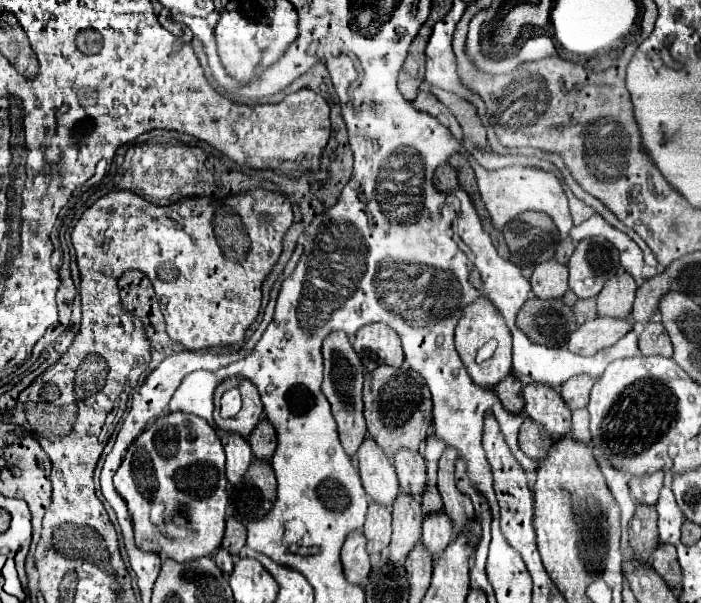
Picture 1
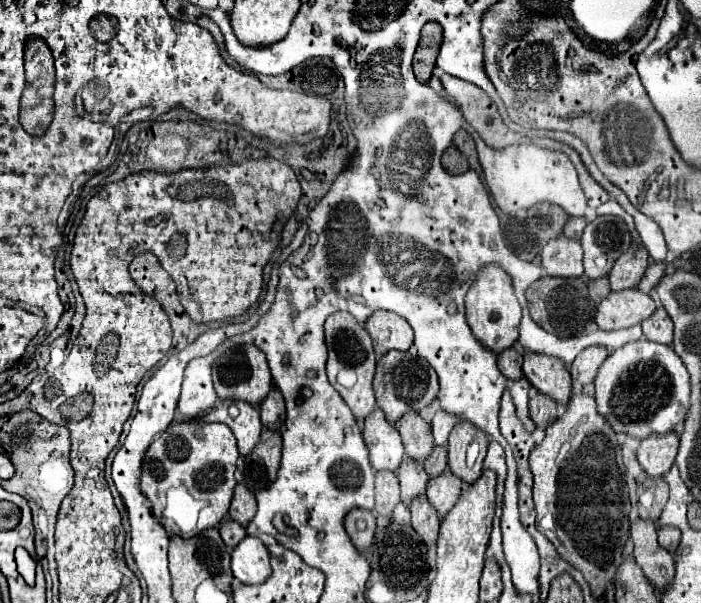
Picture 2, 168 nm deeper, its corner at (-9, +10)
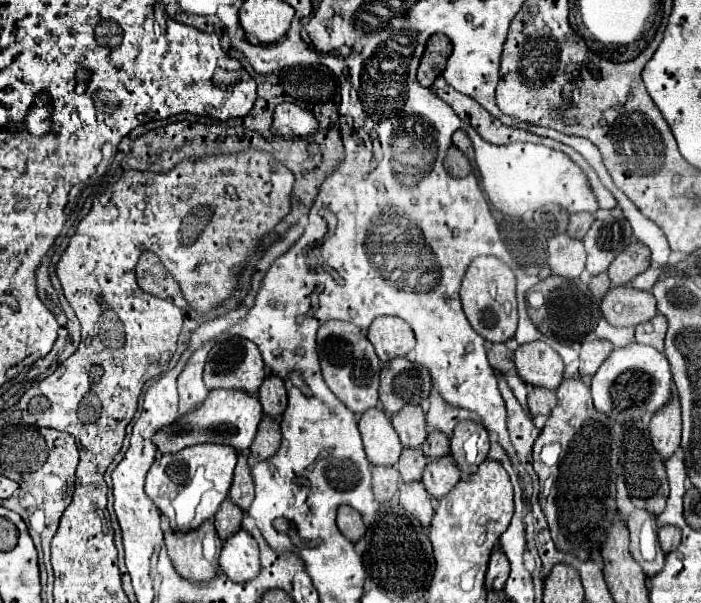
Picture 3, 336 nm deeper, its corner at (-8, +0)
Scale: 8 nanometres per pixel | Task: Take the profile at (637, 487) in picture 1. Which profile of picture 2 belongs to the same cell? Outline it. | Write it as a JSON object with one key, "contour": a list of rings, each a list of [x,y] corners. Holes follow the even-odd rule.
{"contour":[[[675,434],[669,436],[649,436],[641,442],[637,460],[647,476],[661,478],[669,472],[669,468],[675,462],[679,448],[679,438]]]}

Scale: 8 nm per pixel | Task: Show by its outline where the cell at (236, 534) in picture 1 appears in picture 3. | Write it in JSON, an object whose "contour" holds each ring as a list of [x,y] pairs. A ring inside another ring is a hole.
{"contour":[[[238,452],[238,464],[234,470],[234,482],[230,488],[230,498],[242,508],[248,510],[250,502],[254,500],[254,482],[250,476],[250,464],[244,452]]]}

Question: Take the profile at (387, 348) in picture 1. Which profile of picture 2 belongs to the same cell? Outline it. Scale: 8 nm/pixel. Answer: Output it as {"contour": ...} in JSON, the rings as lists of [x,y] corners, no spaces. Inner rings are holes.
{"contour":[[[377,310],[367,322],[365,330],[373,340],[373,348],[377,356],[387,354],[389,350],[405,352],[413,344],[413,328],[409,322],[395,312]]]}

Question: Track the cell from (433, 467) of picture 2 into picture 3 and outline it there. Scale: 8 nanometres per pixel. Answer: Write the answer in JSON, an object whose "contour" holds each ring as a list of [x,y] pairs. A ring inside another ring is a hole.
{"contour":[[[430,430],[430,434],[426,436],[426,442],[422,444],[422,450],[428,460],[442,458],[444,454],[450,452],[450,438],[440,430]]]}

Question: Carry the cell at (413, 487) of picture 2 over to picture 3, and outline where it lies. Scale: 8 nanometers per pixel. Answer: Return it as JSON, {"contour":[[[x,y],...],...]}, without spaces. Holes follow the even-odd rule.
{"contour":[[[404,448],[396,468],[398,468],[404,482],[414,482],[414,480],[422,478],[422,470],[424,470],[426,462],[428,462],[428,458],[422,454],[422,450]]]}

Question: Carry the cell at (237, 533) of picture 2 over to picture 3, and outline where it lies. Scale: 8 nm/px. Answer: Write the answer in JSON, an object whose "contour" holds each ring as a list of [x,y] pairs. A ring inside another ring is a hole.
{"contour":[[[230,498],[222,502],[222,506],[218,508],[218,514],[214,516],[214,526],[218,536],[226,540],[240,528],[240,522],[242,522],[242,510]]]}

